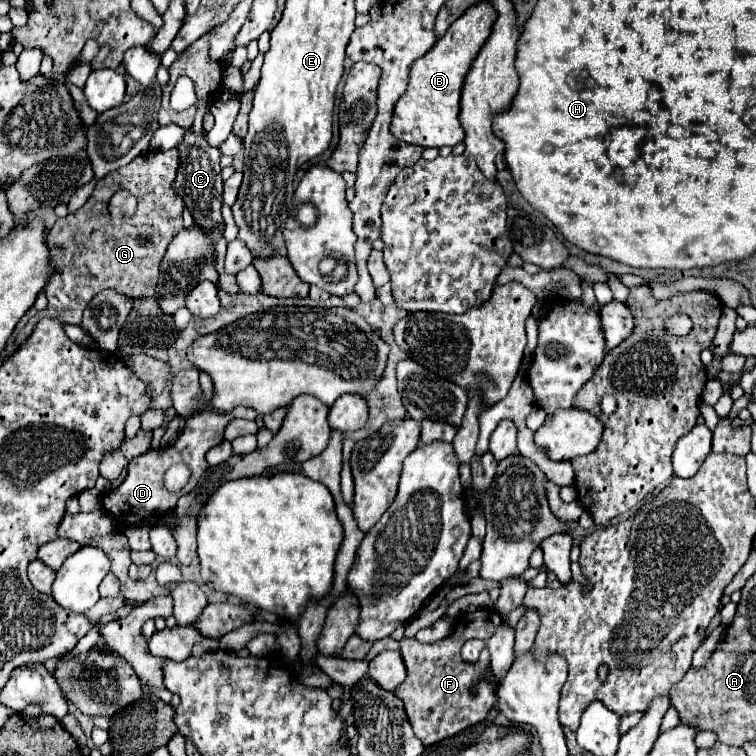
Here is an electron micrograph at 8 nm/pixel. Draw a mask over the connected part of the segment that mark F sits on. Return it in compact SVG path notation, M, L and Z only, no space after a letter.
M477 609L461 615L453 633L437 643L423 645L417 643L417 639L401 639L401 657L407 669L407 677L395 689L395 695L403 701L413 733L423 741L423 745L439 743L471 725L485 721L489 711L495 707L497 695L493 687L479 679L489 667L489 651L483 649L479 663L469 665L461 659L461 647L469 639L487 641L489 635L493 635L493 631L501 625L501 621L503 619L495 609Z

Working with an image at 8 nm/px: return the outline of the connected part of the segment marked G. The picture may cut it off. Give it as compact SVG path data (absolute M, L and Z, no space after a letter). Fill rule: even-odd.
M177 149L147 151L133 159L133 163L127 167L121 167L105 175L105 179L97 181L93 195L81 209L77 209L73 215L67 215L65 219L57 219L49 231L49 247L57 265L57 273L45 287L49 305L33 319L29 319L29 323L19 331L15 339L17 345L21 345L31 335L35 323L43 317L79 325L83 309L103 289L115 289L117 293L129 295L133 299L155 297L161 259L171 239L183 229L183 203L181 197L171 189L177 167ZM117 191L127 191L137 199L137 209L131 219L115 221L111 215L107 215L109 201Z

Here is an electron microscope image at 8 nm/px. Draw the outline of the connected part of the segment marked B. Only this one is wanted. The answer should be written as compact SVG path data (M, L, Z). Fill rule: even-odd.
M489 1L473 5L447 29L447 33L423 57L417 59L417 63L413 63L409 71L407 91L397 101L389 127L389 131L397 139L421 147L453 147L463 141L465 131L461 131L461 123L457 121L461 83L465 79L465 71L469 71L473 55L477 55L481 43L485 43L485 39L489 37L493 15L495 11Z

